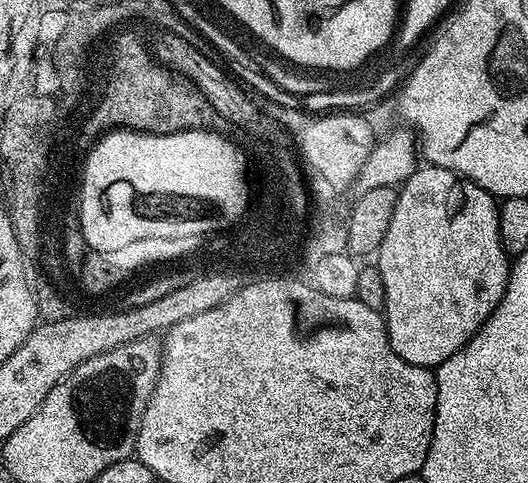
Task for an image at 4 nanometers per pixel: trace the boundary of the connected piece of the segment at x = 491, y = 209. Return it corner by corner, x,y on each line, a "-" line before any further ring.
420,166
408,180
404,181
399,189
396,205
394,206
394,218
390,218
390,230
386,230
386,238
382,238
378,249
378,267
382,274
382,283
386,286
386,302
384,303
383,318
388,325
388,337
390,346
398,358
410,362
414,366
437,369
442,362
446,362
458,350
462,350
472,340
472,337
484,327
490,318
492,311
499,306
500,299
508,285
510,275
510,257
504,251
500,241
498,222
500,221
500,210
497,197
487,192
482,186
478,186
472,180
459,176
445,168
435,166

